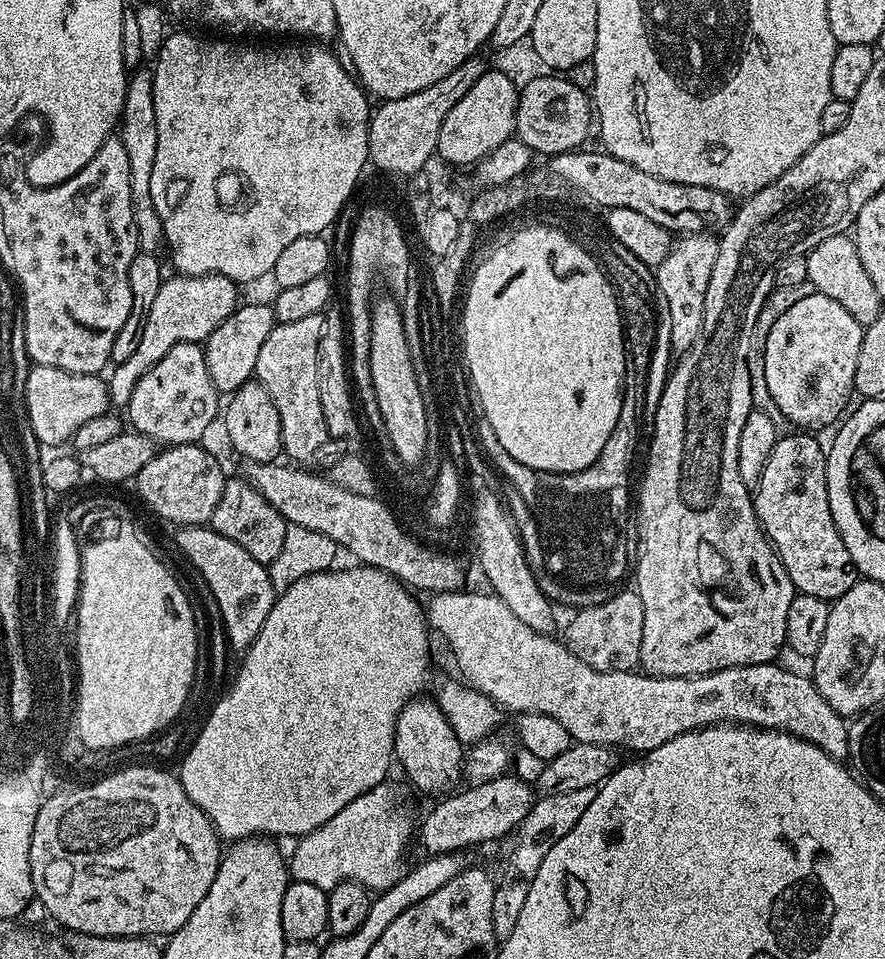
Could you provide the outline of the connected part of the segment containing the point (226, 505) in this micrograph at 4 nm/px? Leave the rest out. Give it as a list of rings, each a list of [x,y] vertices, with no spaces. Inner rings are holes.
[[[229,479],[225,483],[222,498],[218,498],[218,506],[214,506],[210,527],[222,534],[222,538],[238,542],[238,546],[242,546],[250,558],[268,566],[282,551],[289,523],[282,518],[282,514],[278,514],[278,510],[274,510],[274,506],[266,502],[266,498],[262,498],[262,494],[258,494],[258,490],[247,479],[236,479]]]

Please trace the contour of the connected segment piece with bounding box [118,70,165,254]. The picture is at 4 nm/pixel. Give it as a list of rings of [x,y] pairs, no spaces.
[[[136,70],[129,75],[118,135],[126,146],[126,154],[130,158],[130,190],[140,251],[156,254],[165,247],[165,242],[162,218],[158,218],[158,210],[154,210],[154,202],[150,198],[150,174],[154,174],[154,153],[158,150],[158,118],[154,118],[151,71]]]

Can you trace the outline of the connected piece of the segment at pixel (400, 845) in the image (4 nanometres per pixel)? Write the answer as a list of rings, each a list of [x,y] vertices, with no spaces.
[[[385,782],[354,798],[350,806],[338,810],[318,830],[299,837],[292,860],[290,856],[290,876],[292,880],[310,882],[310,886],[325,890],[343,880],[353,880],[379,894],[404,875],[406,868],[400,863],[411,840],[413,843],[414,824],[412,828],[407,810],[400,805],[400,792],[392,782]]]

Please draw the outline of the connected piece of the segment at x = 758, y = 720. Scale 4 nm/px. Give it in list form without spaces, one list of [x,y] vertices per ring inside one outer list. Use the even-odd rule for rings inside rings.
[[[461,590],[458,592],[440,592],[435,593],[429,600],[430,604],[426,606],[426,619],[429,624],[429,629],[436,633],[446,642],[454,662],[462,674],[461,679],[468,684],[469,687],[476,688],[480,692],[490,697],[496,704],[499,704],[503,709],[514,710],[513,713],[523,714],[525,712],[540,713],[543,716],[554,718],[567,732],[572,736],[573,741],[582,743],[592,743],[594,745],[606,745],[611,748],[619,748],[618,746],[626,746],[637,752],[645,752],[650,749],[657,749],[658,746],[665,745],[666,742],[672,741],[676,737],[680,737],[684,733],[695,732],[700,728],[715,727],[717,724],[737,723],[741,726],[765,728],[768,731],[780,731],[790,733],[792,736],[798,737],[800,740],[810,741],[811,744],[818,746],[824,753],[830,754],[836,760],[843,761],[849,757],[849,734],[848,724],[845,717],[838,714],[836,710],[824,698],[821,692],[817,689],[815,681],[811,677],[792,672],[786,668],[778,666],[777,663],[771,664],[751,664],[744,667],[730,667],[726,670],[711,672],[709,675],[693,676],[693,677],[676,677],[676,676],[650,676],[644,672],[626,672],[612,671],[604,672],[594,670],[586,665],[572,651],[570,651],[565,643],[555,637],[546,635],[543,632],[530,629],[526,622],[521,622],[510,608],[495,596],[495,593],[485,592],[468,592],[469,590]]]

